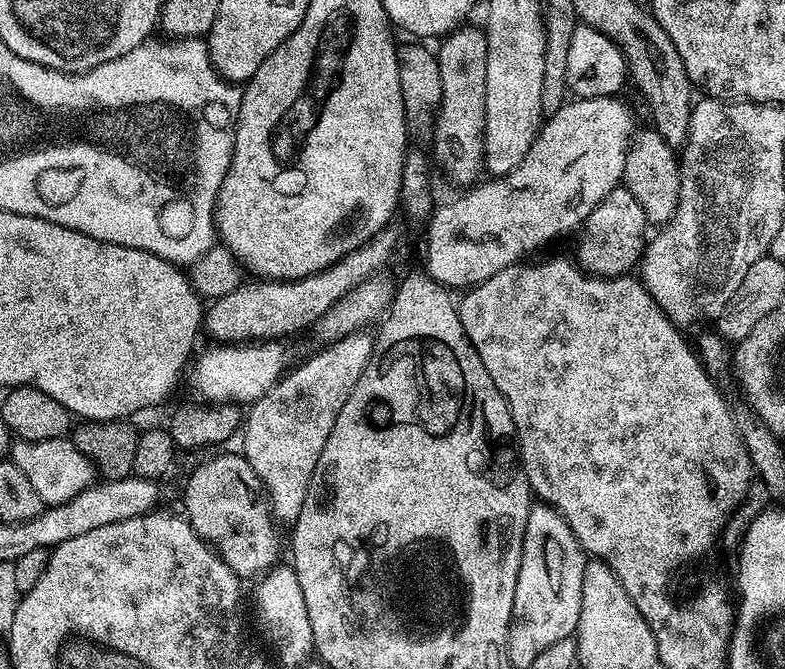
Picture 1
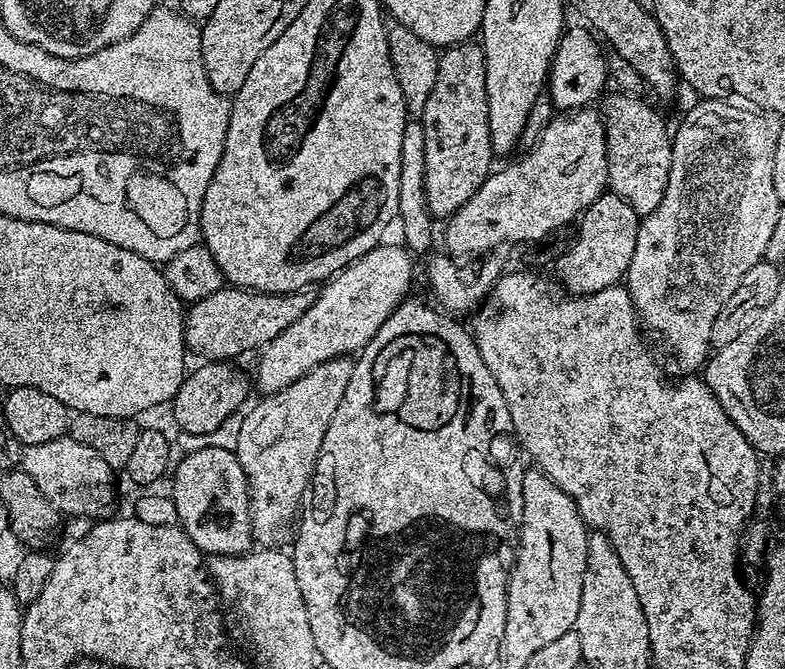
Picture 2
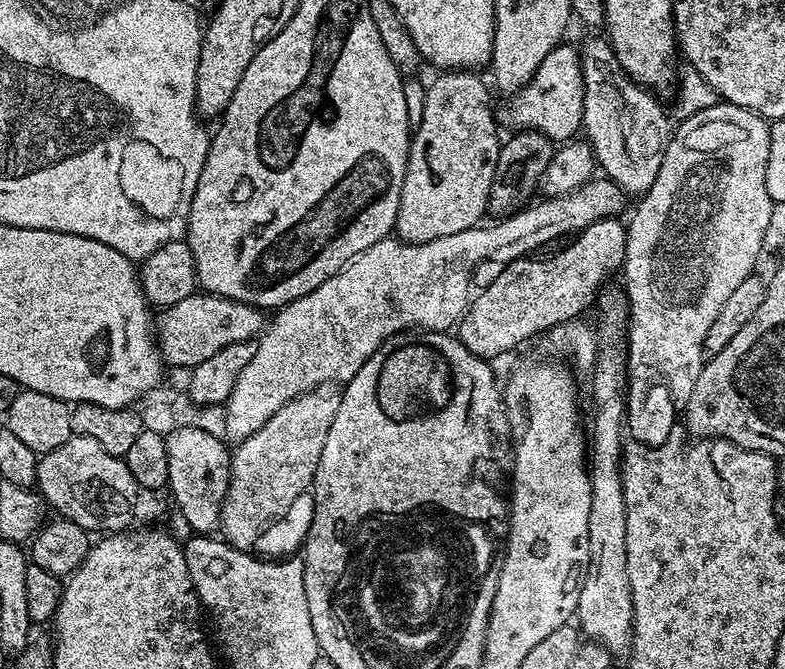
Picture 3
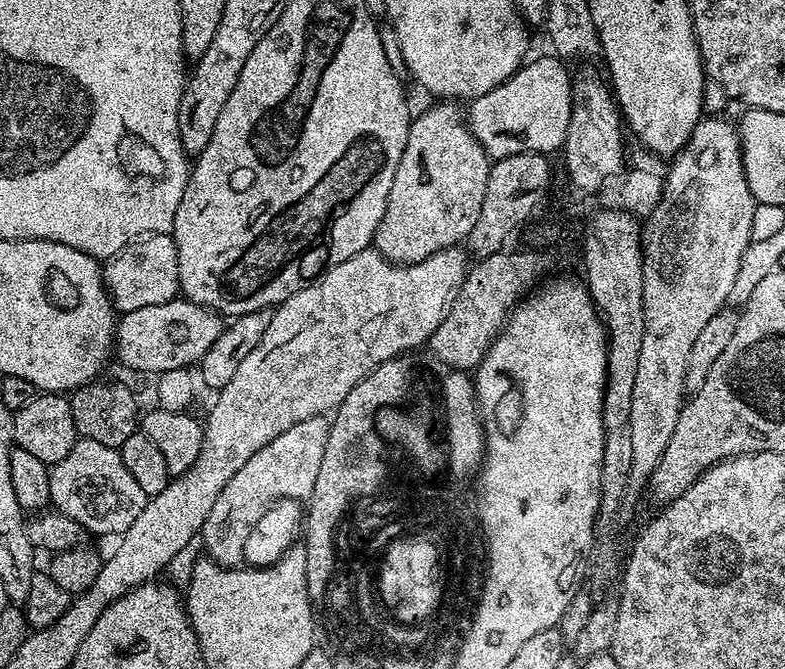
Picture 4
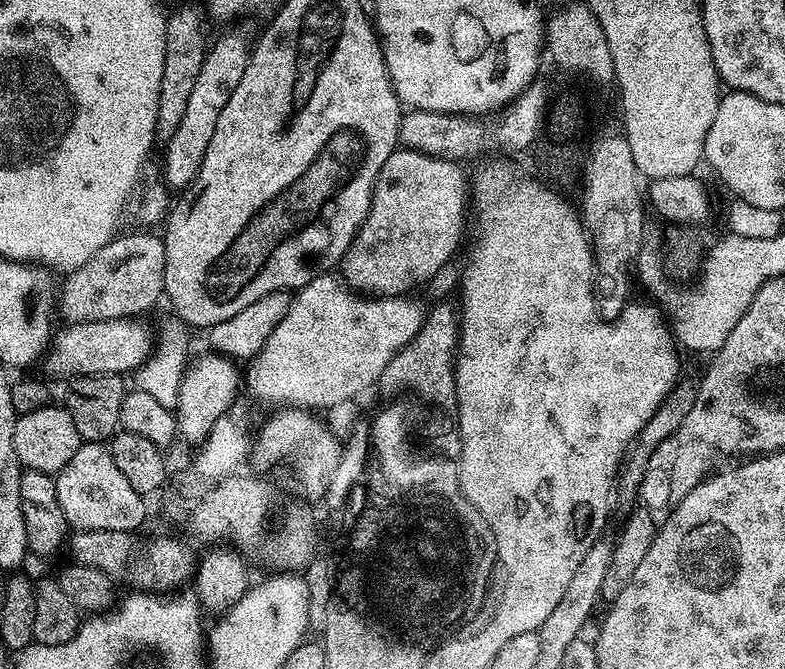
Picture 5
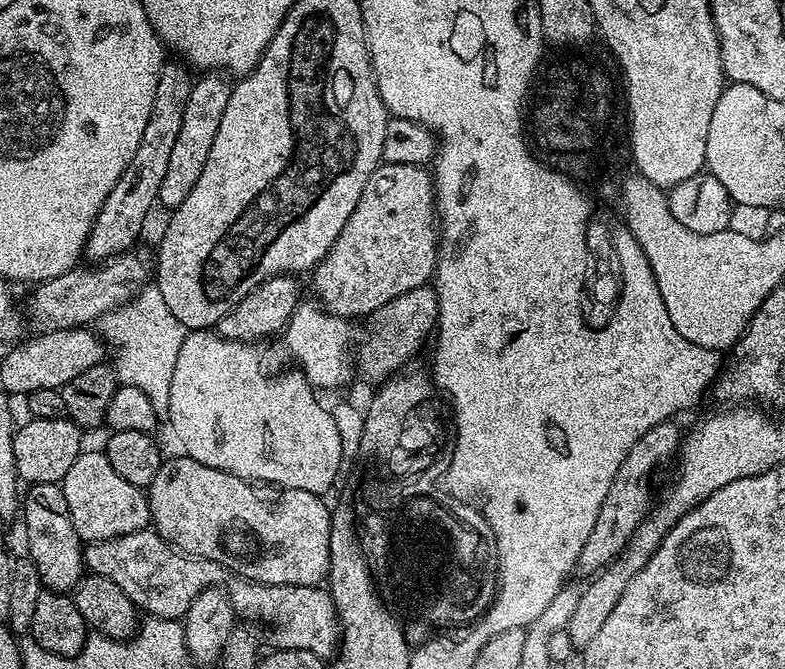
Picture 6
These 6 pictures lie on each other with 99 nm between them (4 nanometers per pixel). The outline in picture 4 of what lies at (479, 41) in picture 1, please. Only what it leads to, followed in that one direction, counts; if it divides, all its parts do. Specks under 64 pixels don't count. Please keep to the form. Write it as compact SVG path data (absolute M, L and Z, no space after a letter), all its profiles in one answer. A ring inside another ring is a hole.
M456 102L433 104L436 105L426 109L408 125L406 150L402 150L402 158L394 174L394 186L390 186L386 214L382 214L382 222L376 231L376 251L394 264L420 264L430 258L430 254L438 254L438 250L455 248L464 242L478 214L482 214L482 198L486 198L490 157L484 153L483 146L474 138L474 134L462 126L466 116L461 105Z

